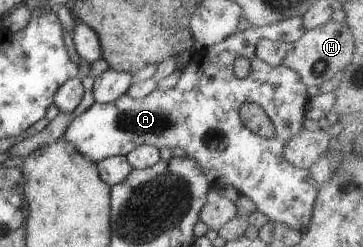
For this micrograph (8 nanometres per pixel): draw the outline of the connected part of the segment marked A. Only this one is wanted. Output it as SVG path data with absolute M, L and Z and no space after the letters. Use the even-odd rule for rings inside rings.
M301 16L279 20L279 22L267 26L248 27L243 31L232 33L225 40L209 48L201 49L195 55L190 56L189 62L181 71L177 84L169 90L156 88L145 98L140 99L123 94L123 96L105 104L95 101L82 114L71 120L62 134L63 140L68 142L77 154L85 156L92 163L110 156L125 156L139 145L155 146L157 150L165 148L165 146L170 149L181 148L184 156L193 158L199 164L210 187L218 190L223 186L232 186L241 195L247 196L253 202L255 210L265 214L269 221L285 224L293 230L303 231L311 220L313 201L318 190L315 180L309 176L306 169L291 166L281 156L281 148L293 134L303 130L302 122L305 118L304 112L308 101L305 92L306 86L291 68L271 66L261 62L255 56L255 47L260 41L292 43L297 42L303 34L305 34L305 28L301 26ZM239 58L249 62L247 76L241 79L236 78L233 74L234 61ZM245 103L257 104L263 110L274 129L274 132L271 132L271 137L257 135L241 124L239 115L243 110L240 107Z

